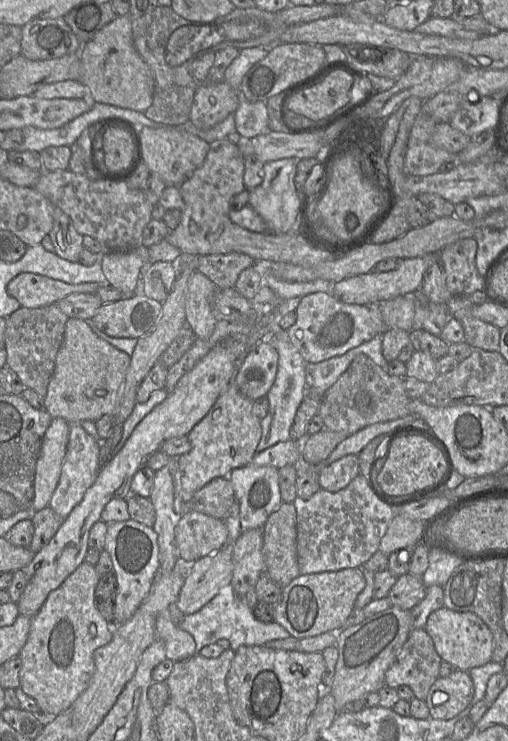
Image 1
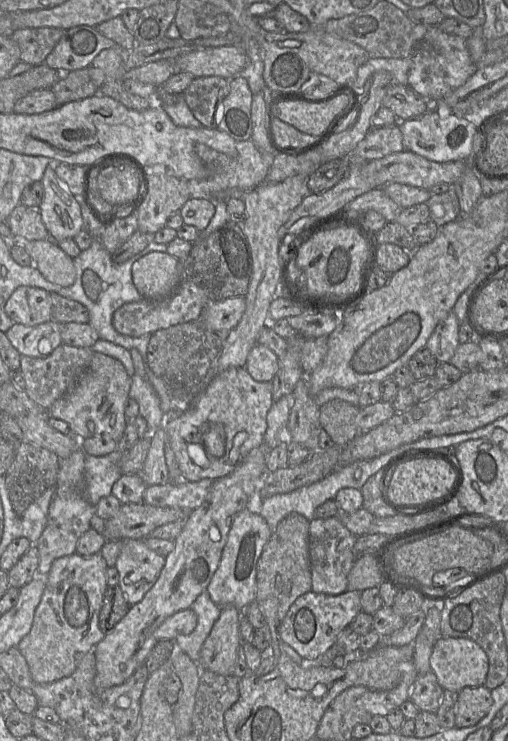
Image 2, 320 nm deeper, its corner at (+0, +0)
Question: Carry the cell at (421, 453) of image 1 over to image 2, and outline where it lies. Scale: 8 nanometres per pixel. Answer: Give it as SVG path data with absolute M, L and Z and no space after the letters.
M420 458L399 464L386 487L386 499L399 507L421 506L447 496L455 487L459 474L447 461Z

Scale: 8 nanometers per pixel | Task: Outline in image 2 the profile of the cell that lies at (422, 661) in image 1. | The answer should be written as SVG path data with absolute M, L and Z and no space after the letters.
M430 670L417 675L411 686L409 700L420 711L436 713L442 699L444 689L439 685L435 674Z

